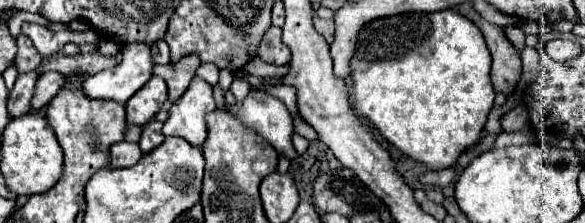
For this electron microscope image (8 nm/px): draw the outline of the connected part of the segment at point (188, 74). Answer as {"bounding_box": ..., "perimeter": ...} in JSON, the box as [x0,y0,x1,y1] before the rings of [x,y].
{"bounding_box":[153,54,199,102],"perimeter":[[[193,54],[193,56],[187,56],[183,60],[179,60],[177,64],[155,64],[153,66],[153,74],[155,76],[161,76],[165,82],[167,82],[167,88],[169,88],[169,102],[177,102],[179,96],[185,94],[191,78],[195,76],[195,70],[199,68],[199,56]]]}

